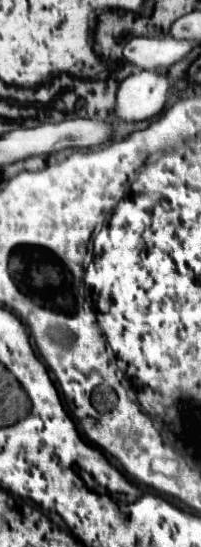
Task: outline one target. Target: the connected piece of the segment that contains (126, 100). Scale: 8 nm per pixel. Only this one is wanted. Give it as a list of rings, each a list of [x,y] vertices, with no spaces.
[[[155,71],[131,73],[119,85],[113,115],[127,123],[151,119],[165,107],[169,87],[169,79]]]

